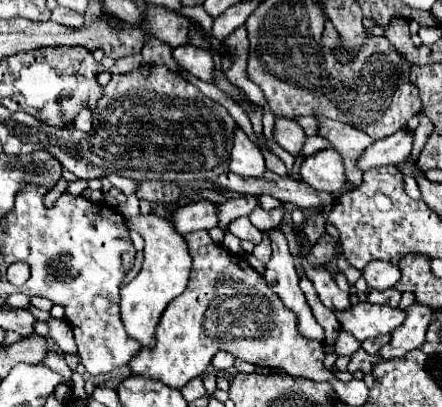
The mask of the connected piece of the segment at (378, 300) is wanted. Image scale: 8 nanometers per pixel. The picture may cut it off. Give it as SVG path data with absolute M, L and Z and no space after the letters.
M388 288L388 290L366 290L366 300L372 304L388 304L392 308L398 306L401 300L401 293L396 288Z

